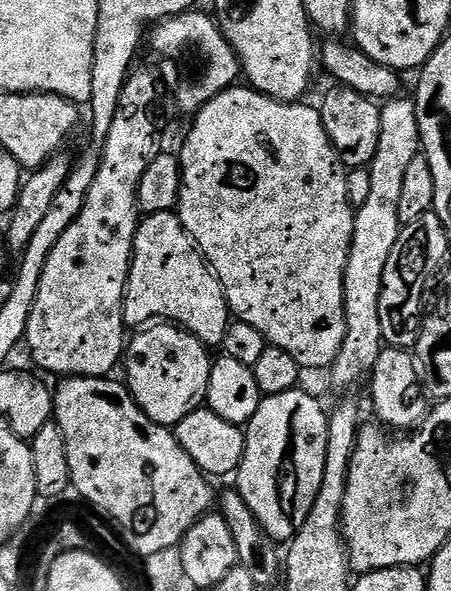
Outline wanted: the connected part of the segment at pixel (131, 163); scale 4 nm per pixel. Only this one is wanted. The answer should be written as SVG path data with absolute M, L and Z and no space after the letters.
M130 71L129 79L123 86L123 94L119 98L119 107L115 110L115 118L111 122L109 137L105 139L103 151L100 153L101 166L98 168L95 178L91 182L91 190L87 190L86 204L83 206L82 213L70 224L70 228L55 243L51 250L50 257L47 258L46 265L43 267L43 274L39 280L38 293L35 294L34 309L31 310L30 320L27 322L24 343L31 353L32 363L37 363L45 372L54 372L57 378L68 378L71 376L103 376L108 377L109 372L117 363L122 363L123 357L127 352L127 325L125 322L125 291L129 285L129 268L133 264L133 243L137 234L137 225L143 219L141 203L137 195L139 194L139 184L143 182L143 174L147 174L147 166L156 156L162 155L163 148L161 143L165 140L165 131L169 124L165 121L165 108L161 104L153 104L157 100L157 76L153 72Z

